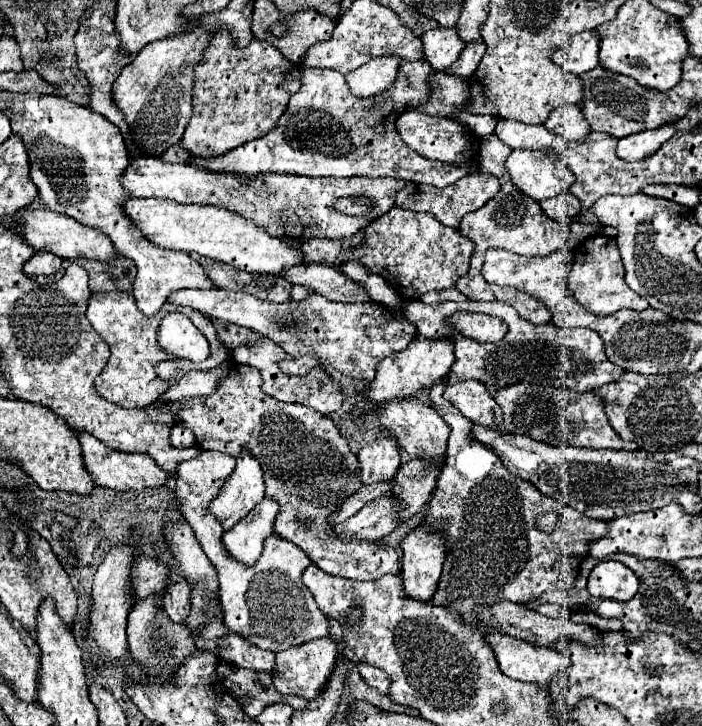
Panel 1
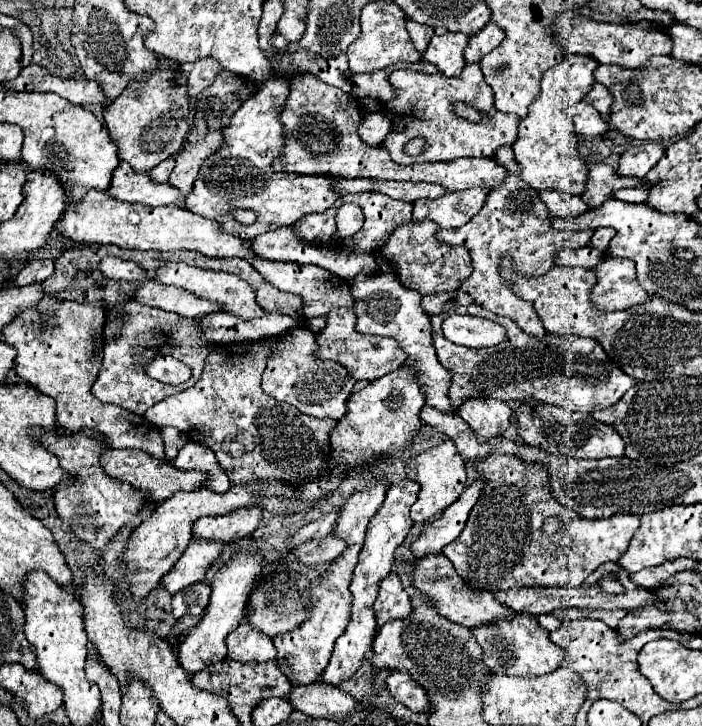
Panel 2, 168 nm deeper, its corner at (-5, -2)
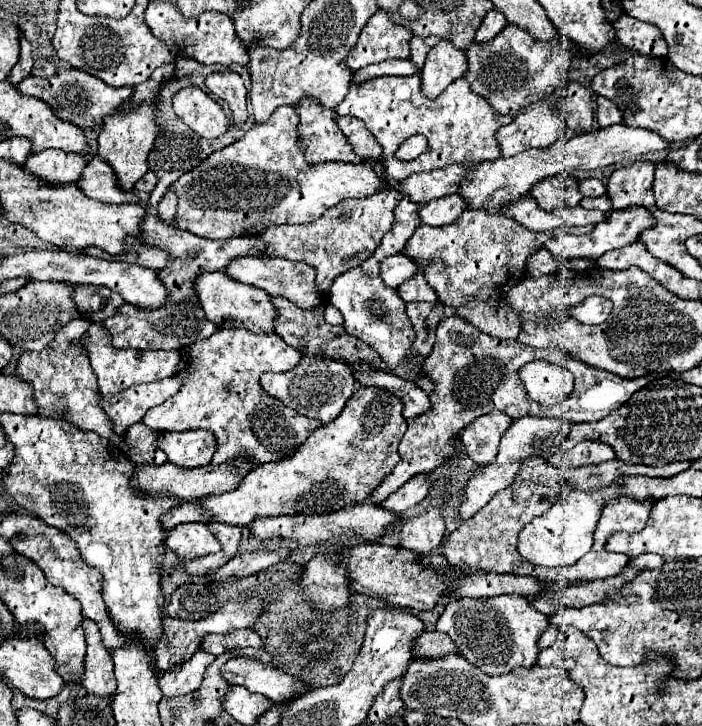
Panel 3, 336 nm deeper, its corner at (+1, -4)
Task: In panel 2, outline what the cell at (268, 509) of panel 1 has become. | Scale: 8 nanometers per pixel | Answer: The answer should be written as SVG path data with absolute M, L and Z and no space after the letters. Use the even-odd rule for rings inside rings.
M256 551L248 553L238 553L234 555L214 577L210 583L212 595L210 595L210 605L206 607L206 613L202 621L192 629L192 633L186 637L186 641L178 647L178 663L182 665L184 671L190 675L200 673L204 667L210 663L218 663L226 657L226 635L238 627L244 615L244 605L252 593L254 581L258 573L262 571L262 557Z

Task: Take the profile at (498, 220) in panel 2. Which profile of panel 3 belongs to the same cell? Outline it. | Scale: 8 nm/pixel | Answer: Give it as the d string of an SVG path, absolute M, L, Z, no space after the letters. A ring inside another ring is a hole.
M506 201L496 211L488 211L484 207L468 209L456 223L444 227L420 225L406 243L408 257L432 261L434 267L428 267L424 275L438 299L454 305L456 313L466 317L482 333L500 339L518 339L520 315L508 307L506 295L516 283L522 283L528 277L528 257L552 237L552 233L530 231L506 217L506 209L512 203L514 201Z

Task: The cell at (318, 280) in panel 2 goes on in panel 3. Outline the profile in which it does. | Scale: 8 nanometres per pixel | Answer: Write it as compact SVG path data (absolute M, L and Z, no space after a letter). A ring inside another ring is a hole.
M238 257L234 261L228 263L226 273L240 281L240 283L248 283L254 285L258 289L264 289L270 297L282 295L286 299L290 299L294 305L298 305L304 311L312 311L318 305L324 305L328 301L328 295L322 293L316 287L314 281L314 269L302 261L290 261L290 259L278 259L278 257Z

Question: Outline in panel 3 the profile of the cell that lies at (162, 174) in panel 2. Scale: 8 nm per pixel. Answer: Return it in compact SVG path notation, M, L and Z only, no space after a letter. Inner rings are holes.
M148 171L136 185L134 185L134 189L138 187L138 191L140 193L150 193L154 187L156 187L156 183L158 183L158 177L156 177L156 173L154 171Z

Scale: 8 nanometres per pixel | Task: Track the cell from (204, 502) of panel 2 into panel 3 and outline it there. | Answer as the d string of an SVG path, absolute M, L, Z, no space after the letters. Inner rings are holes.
M360 387L348 399L342 413L332 423L316 429L290 459L258 465L234 491L182 501L162 515L162 527L170 531L190 521L246 527L258 517L330 513L348 507L354 501L366 499L392 473L400 461L398 443L406 427L402 401L396 395L380 387Z

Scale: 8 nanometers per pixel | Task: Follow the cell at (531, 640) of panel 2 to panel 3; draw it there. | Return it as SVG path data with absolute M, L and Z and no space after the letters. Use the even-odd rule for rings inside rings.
M500 595L492 599L456 599L440 615L436 629L450 635L468 663L480 667L486 675L504 675L518 667L534 667L538 659L538 637L550 625L548 617L538 613L526 597Z

